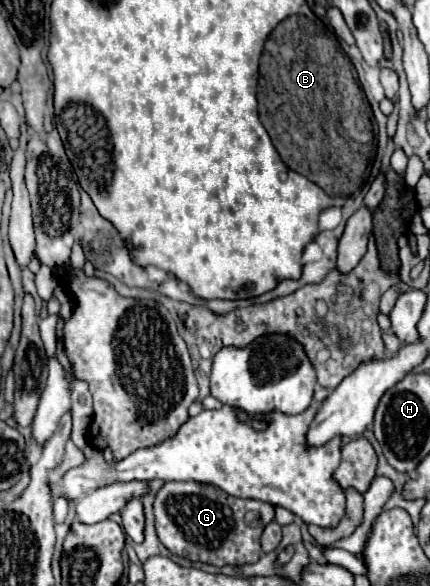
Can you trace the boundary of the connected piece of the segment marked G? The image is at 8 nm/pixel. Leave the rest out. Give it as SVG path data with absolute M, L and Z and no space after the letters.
M166 481L154 499L154 519L156 535L170 553L216 567L246 565L260 557L260 535L274 519L274 507L264 501L234 499L198 481Z

